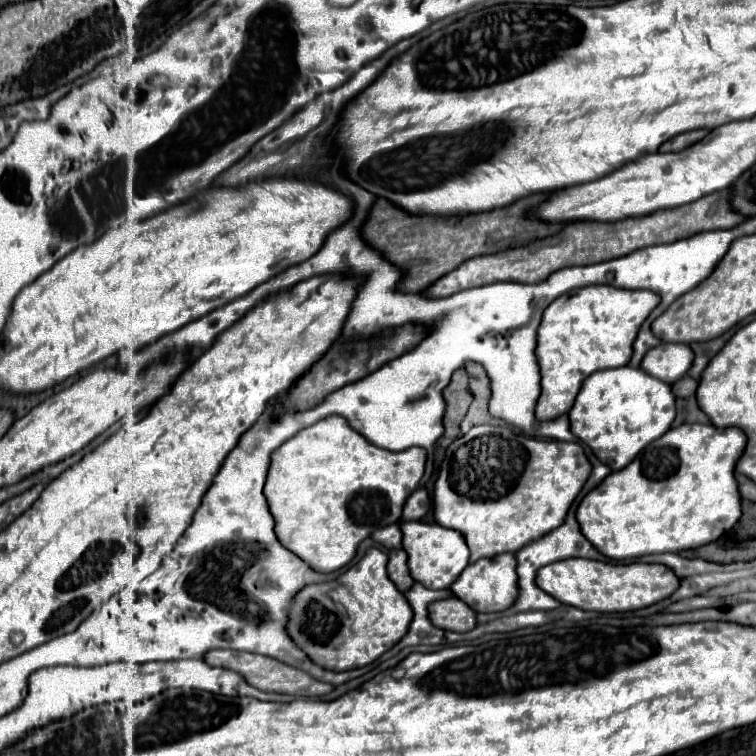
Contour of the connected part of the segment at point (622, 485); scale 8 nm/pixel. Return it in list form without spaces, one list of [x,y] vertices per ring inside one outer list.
[[[682,424],[670,428],[660,440],[648,444],[628,468],[610,472],[580,502],[576,518],[584,536],[608,558],[628,560],[644,554],[680,552],[718,540],[740,520],[740,494],[734,480],[734,466],[744,452],[746,436],[738,428],[716,428],[712,424]]]

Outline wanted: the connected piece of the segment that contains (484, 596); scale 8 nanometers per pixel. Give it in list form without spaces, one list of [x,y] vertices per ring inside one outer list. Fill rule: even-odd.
[[[505,553],[494,558],[484,558],[474,564],[468,564],[450,590],[466,602],[474,612],[502,612],[510,608],[516,600],[516,558],[514,554]]]

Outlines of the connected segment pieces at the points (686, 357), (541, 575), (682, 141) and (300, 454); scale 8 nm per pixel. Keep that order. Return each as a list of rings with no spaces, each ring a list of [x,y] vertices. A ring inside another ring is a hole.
[[[660,344],[644,354],[640,368],[650,376],[656,376],[658,380],[666,380],[666,384],[672,384],[688,372],[692,362],[694,354],[686,344]]]
[[[566,558],[542,566],[536,574],[536,584],[546,594],[552,594],[558,602],[594,612],[628,612],[646,608],[666,596],[670,596],[680,580],[664,564],[608,564],[588,558]]]
[[[692,130],[692,132],[686,132],[686,134],[680,134],[680,136],[674,136],[672,140],[664,142],[658,152],[678,152],[678,150],[684,150],[692,144],[696,144],[698,140],[702,140],[702,136],[706,136],[708,130]]]
[[[338,414],[300,430],[272,454],[264,484],[264,496],[276,520],[278,540],[316,572],[340,570],[356,556],[356,548],[364,538],[368,538],[376,528],[394,524],[402,518],[404,502],[416,490],[424,474],[424,462],[424,448],[408,448],[402,452],[378,448],[352,430],[350,424]]]

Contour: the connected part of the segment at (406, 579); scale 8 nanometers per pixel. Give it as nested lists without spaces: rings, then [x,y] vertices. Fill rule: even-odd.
[[[390,550],[390,560],[388,560],[388,576],[390,580],[396,584],[396,588],[400,592],[406,592],[414,580],[408,572],[408,564],[406,564],[406,552],[404,550]]]

